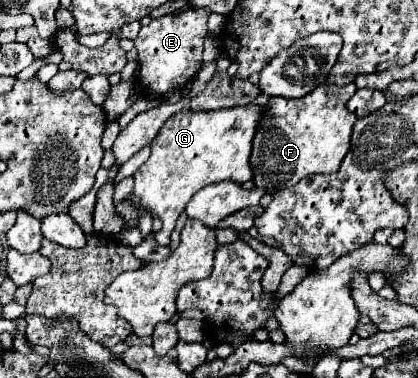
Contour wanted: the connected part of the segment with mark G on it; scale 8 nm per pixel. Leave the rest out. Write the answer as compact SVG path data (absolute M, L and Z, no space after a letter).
M256 105L216 109L216 111L190 111L188 109L188 111L180 111L180 113L172 115L164 123L164 127L158 133L158 139L152 143L150 159L134 173L134 191L132 191L132 195L136 195L140 199L140 203L162 221L162 229L156 233L158 245L170 243L170 233L172 233L180 213L184 211L186 203L192 199L192 195L196 191L200 191L202 187L206 187L210 183L218 183L218 181L244 183L244 181L252 179L252 169L248 165L248 157L252 151L254 129L258 125L262 111L264 111L264 107L256 107Z

